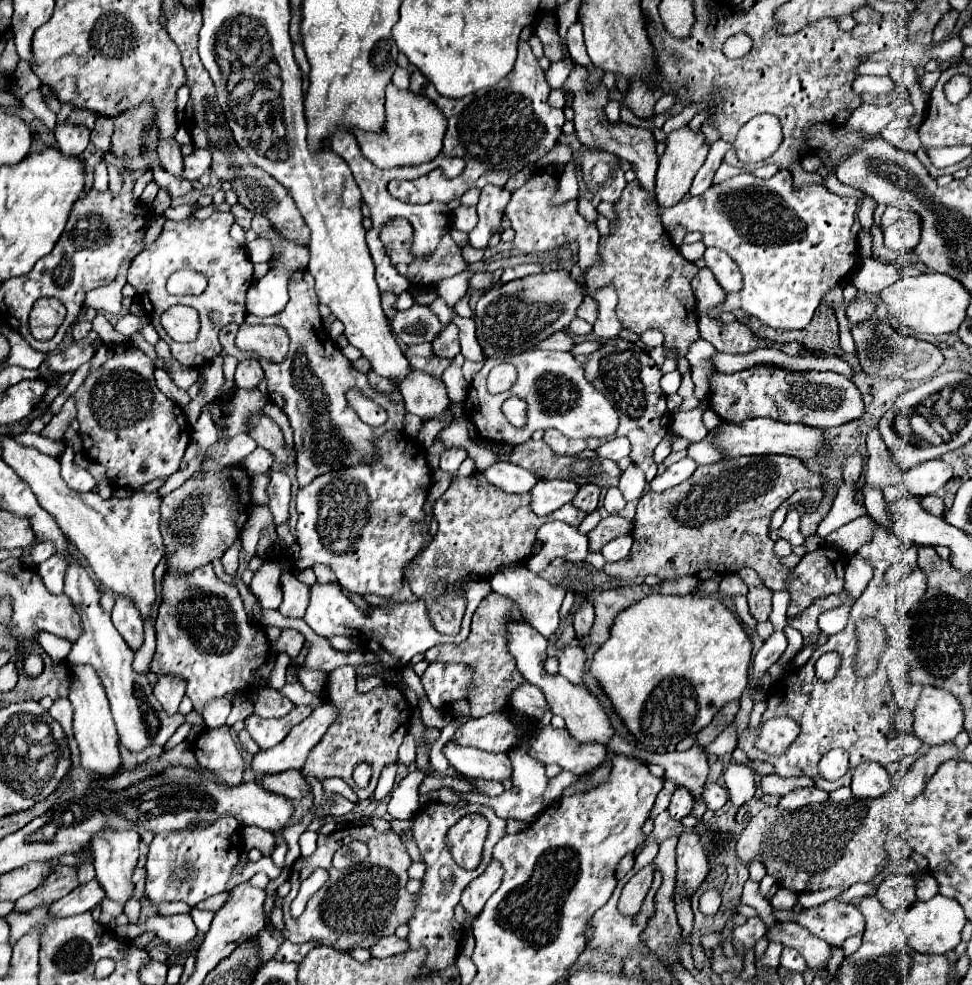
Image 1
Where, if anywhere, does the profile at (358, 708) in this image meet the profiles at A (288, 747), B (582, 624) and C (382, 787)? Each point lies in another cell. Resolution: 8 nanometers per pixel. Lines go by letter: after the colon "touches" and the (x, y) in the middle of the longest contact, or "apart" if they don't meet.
A: touches (324, 733)
B: apart
C: touches (379, 776)

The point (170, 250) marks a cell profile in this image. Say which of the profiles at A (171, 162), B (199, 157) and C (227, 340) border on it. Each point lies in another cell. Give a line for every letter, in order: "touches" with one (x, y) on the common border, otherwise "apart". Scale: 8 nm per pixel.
A: apart
B: apart
C: touches (220, 331)

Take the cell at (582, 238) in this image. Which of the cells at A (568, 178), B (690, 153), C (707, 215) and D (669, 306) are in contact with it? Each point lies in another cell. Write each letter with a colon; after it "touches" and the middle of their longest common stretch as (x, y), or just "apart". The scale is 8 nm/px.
A: touches (555, 192)
B: apart
C: apart
D: touches (598, 254)

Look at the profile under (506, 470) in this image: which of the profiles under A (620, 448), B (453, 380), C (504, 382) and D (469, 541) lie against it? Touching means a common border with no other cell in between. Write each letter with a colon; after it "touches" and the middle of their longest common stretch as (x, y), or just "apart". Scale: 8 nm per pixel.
A: apart
B: apart
C: apart
D: touches (501, 488)

